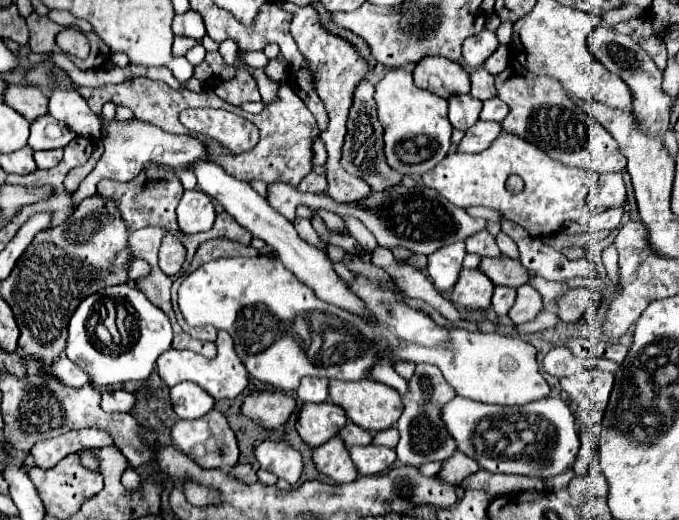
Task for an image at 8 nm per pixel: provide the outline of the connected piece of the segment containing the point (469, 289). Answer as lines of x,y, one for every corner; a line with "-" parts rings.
462,270
458,282
454,284
452,290
452,302
466,306
466,308
490,308
490,300
492,300
492,290
494,284
492,280
476,270

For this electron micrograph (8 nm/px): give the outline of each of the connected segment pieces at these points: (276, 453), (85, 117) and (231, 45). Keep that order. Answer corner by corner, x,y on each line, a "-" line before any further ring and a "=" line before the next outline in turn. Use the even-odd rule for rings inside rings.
262,442
256,448
256,460
260,462
262,470
268,470
278,478
284,478
292,486
298,482
304,468
300,452
288,446
286,442
=
56,88
48,100
48,114
64,122
78,136
96,140
100,136
100,120
88,108
86,100
72,88
=
225,40
219,45
219,53
227,65
238,67
237,61
238,46
233,40

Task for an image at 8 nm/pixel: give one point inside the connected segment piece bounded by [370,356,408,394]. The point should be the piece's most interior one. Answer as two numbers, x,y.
384,372

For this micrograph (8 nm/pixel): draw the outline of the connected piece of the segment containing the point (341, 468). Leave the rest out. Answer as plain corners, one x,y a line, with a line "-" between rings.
338,436
332,438
328,444
314,448
314,464
318,472
332,478
336,484
348,484
358,478
358,470

